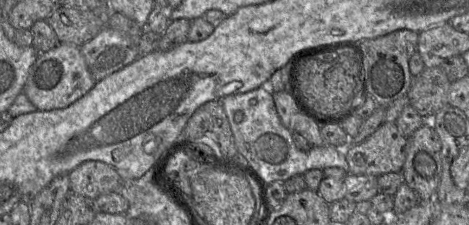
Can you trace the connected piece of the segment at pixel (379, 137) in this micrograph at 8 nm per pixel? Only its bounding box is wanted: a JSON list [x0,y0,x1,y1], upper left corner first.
[344,122,407,176]

